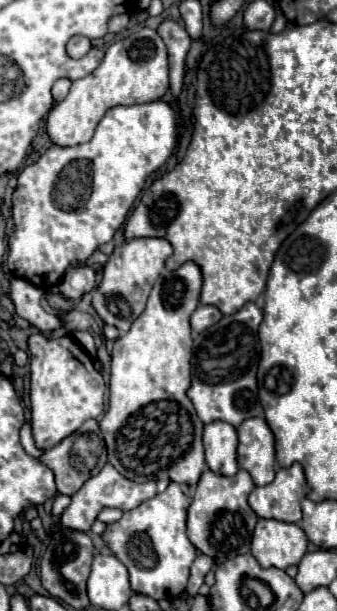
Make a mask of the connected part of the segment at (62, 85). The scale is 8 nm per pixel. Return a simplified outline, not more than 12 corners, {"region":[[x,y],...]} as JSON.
{"region":[[61,78],[51,88],[53,100],[61,102],[69,92],[71,80]]}

